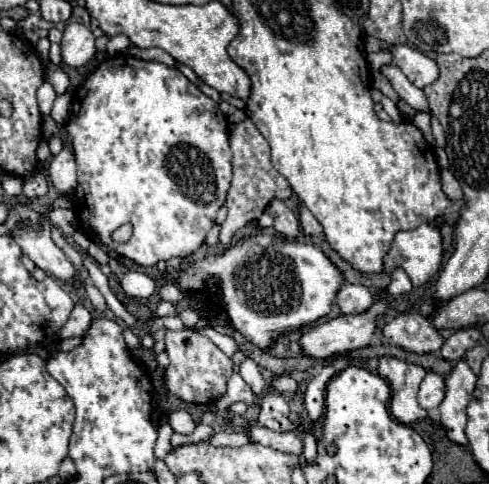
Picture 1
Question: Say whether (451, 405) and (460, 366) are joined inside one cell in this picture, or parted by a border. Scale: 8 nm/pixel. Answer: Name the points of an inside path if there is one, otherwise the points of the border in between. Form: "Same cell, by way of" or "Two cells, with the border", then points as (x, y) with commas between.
Same cell, by way of (453, 386)

